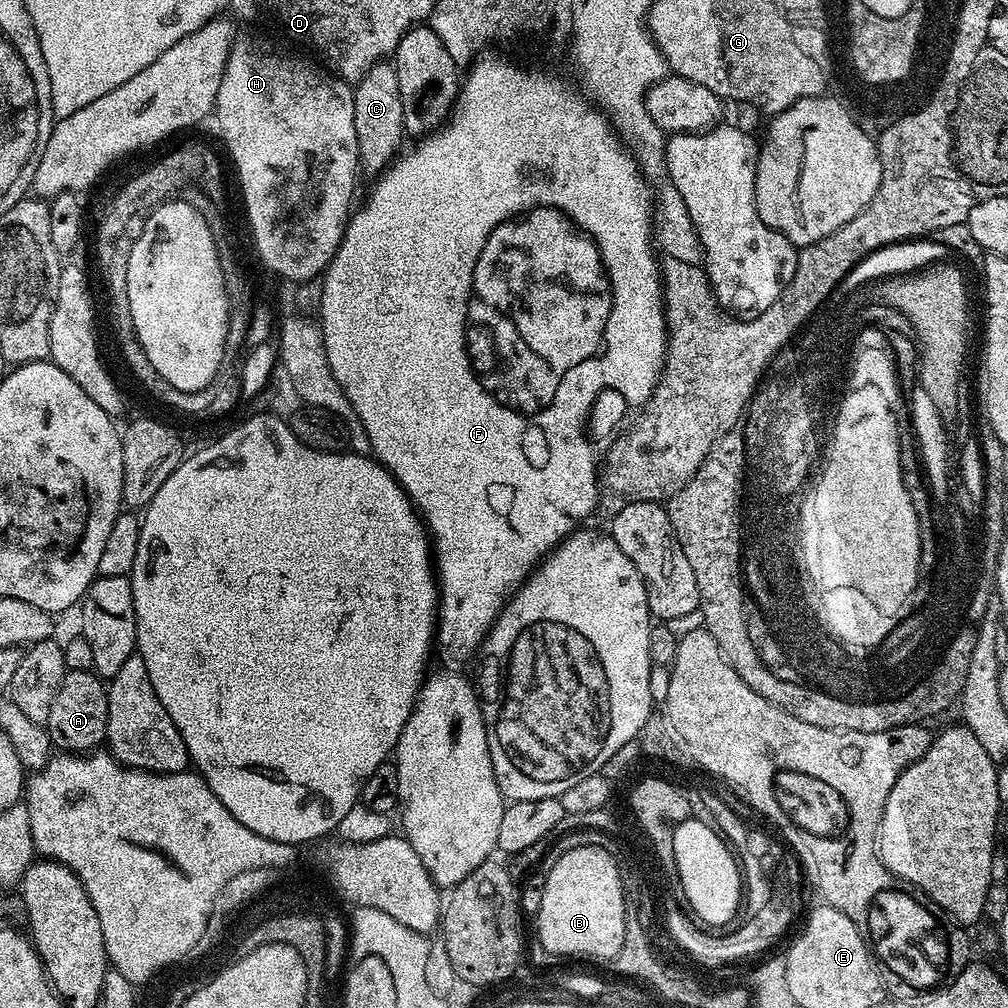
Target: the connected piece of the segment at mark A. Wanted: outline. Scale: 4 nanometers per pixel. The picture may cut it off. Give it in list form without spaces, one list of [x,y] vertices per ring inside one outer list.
[[[65,671],[62,686],[54,694],[50,718],[46,725],[53,749],[64,754],[88,754],[105,743],[108,734],[108,690],[95,671]]]

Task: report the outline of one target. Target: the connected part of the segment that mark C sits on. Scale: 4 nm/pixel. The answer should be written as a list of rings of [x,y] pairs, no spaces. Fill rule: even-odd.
[[[392,62],[376,64],[359,80],[352,92],[354,100],[354,127],[357,130],[359,167],[366,173],[383,173],[397,155],[396,147],[405,138],[403,98],[398,88],[398,74]]]

